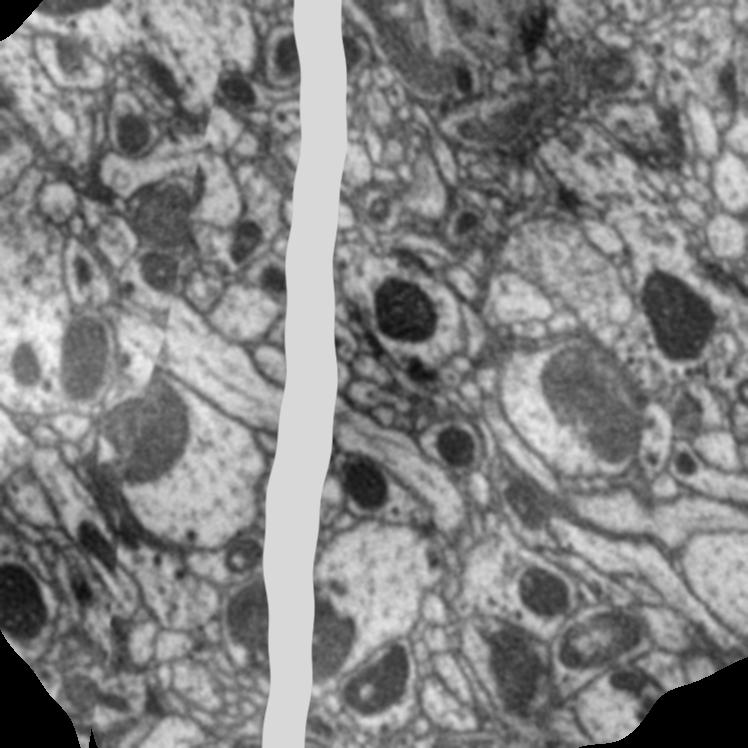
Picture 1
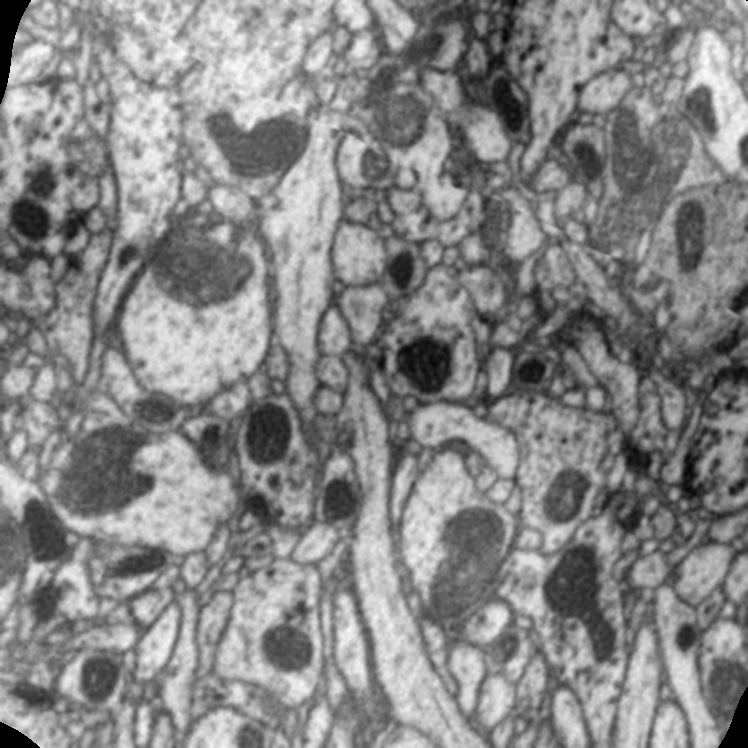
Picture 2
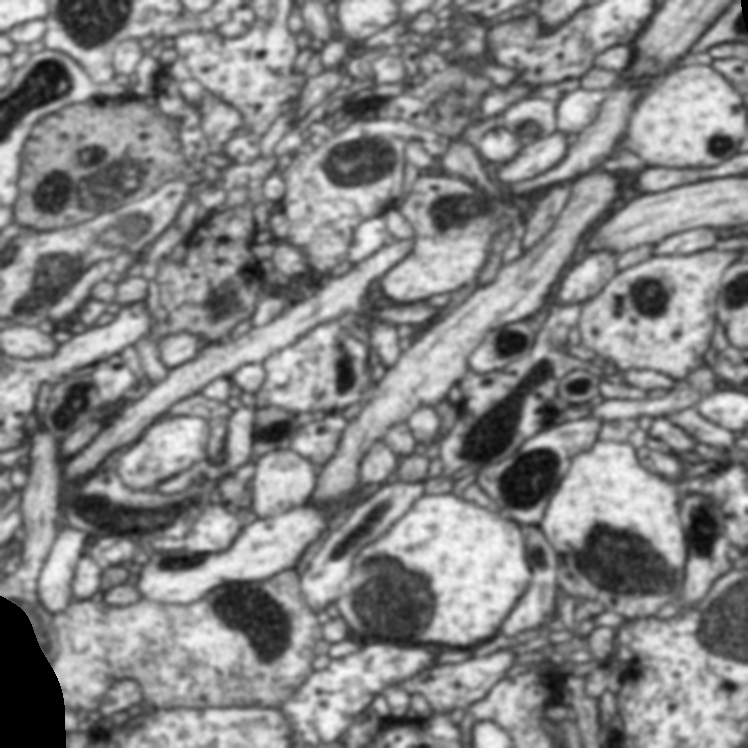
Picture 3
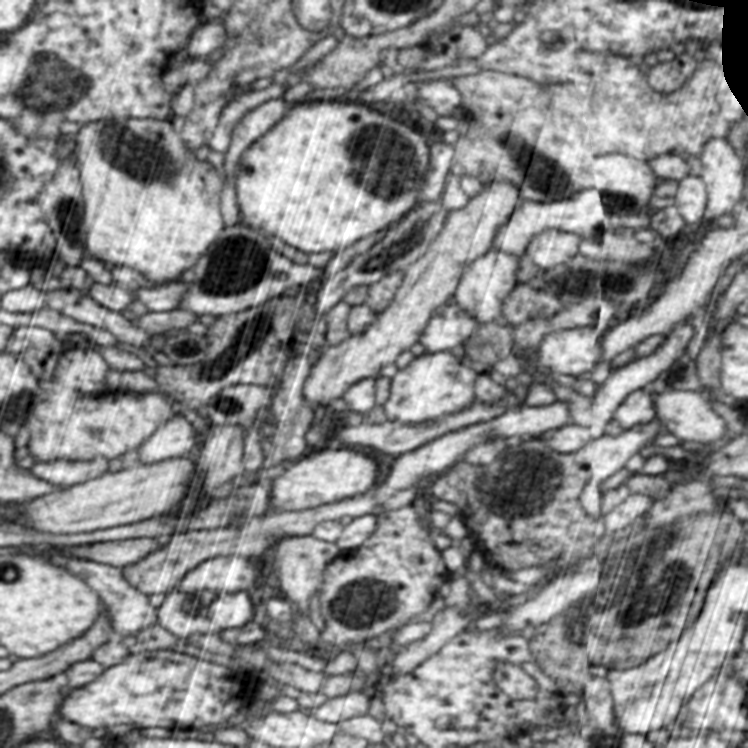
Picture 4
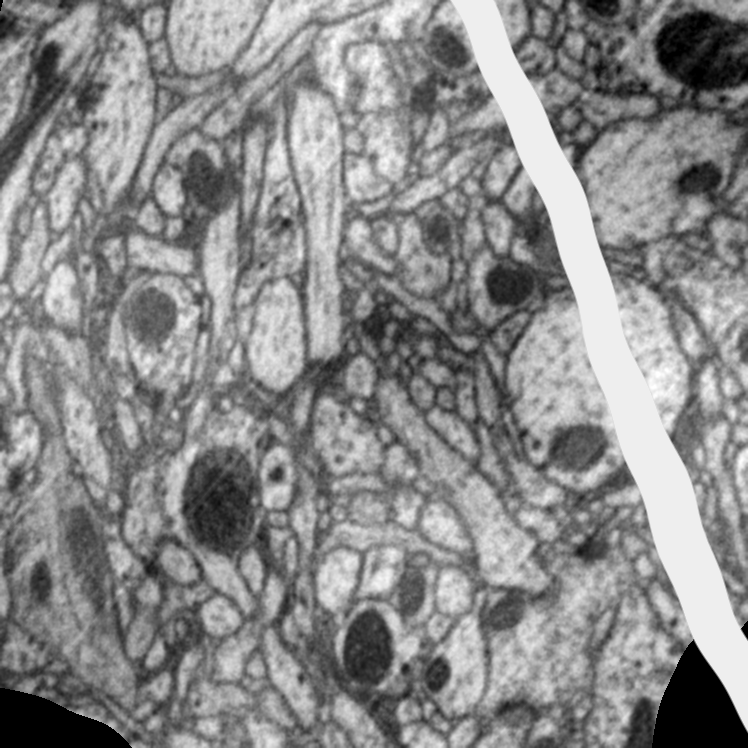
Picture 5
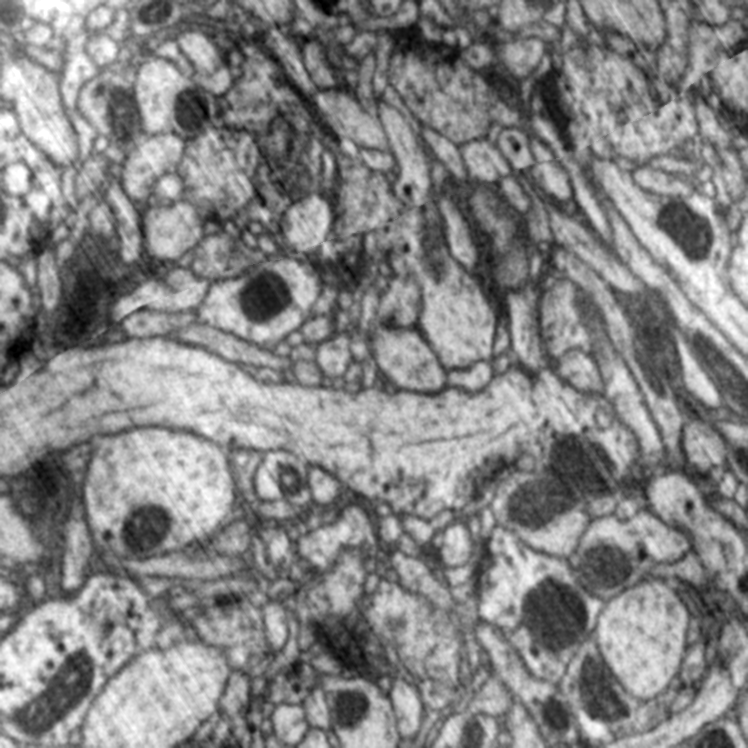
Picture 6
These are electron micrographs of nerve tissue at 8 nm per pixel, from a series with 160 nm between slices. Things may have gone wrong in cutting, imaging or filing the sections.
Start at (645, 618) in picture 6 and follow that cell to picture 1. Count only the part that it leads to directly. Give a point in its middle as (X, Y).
(747, 579)

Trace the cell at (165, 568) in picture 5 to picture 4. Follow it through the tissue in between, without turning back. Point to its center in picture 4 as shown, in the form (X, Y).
(605, 456)

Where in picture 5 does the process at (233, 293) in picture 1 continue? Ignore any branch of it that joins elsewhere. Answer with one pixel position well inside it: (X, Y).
(438, 523)

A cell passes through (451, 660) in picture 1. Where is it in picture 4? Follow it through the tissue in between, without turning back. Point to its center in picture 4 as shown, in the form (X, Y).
(28, 300)

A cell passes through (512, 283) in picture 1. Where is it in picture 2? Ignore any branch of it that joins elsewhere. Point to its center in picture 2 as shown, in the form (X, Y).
(433, 424)

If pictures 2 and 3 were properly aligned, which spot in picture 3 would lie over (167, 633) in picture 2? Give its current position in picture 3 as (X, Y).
(707, 410)

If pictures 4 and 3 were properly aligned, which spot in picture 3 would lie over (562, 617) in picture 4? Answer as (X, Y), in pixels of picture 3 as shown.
(159, 174)

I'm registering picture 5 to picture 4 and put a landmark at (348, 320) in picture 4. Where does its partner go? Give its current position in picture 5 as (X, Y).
(425, 377)

